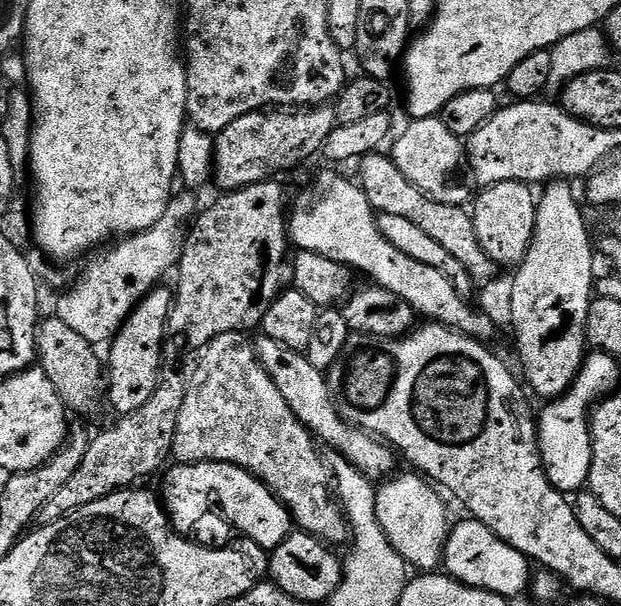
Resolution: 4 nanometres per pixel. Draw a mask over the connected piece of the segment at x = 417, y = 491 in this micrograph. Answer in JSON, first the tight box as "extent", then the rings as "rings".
{"extent":[376,473,451,572],"rings":[[[410,473],[397,478],[390,477],[376,489],[378,522],[387,539],[408,565],[417,566],[423,572],[431,572],[442,563],[451,524],[447,520],[445,504],[433,490],[435,488],[424,477]]]}

